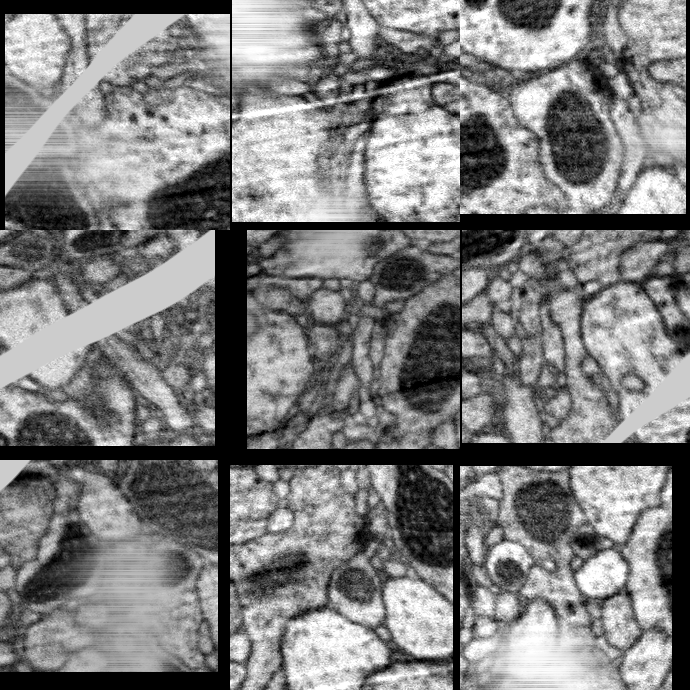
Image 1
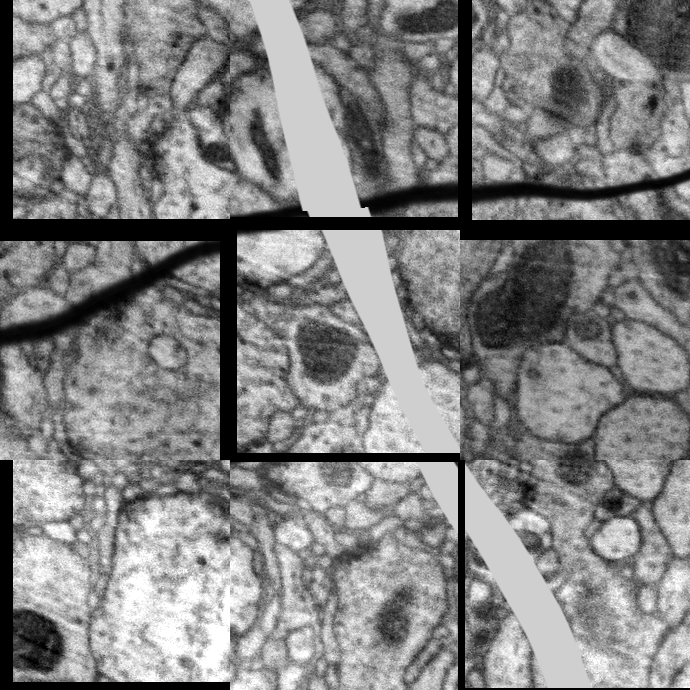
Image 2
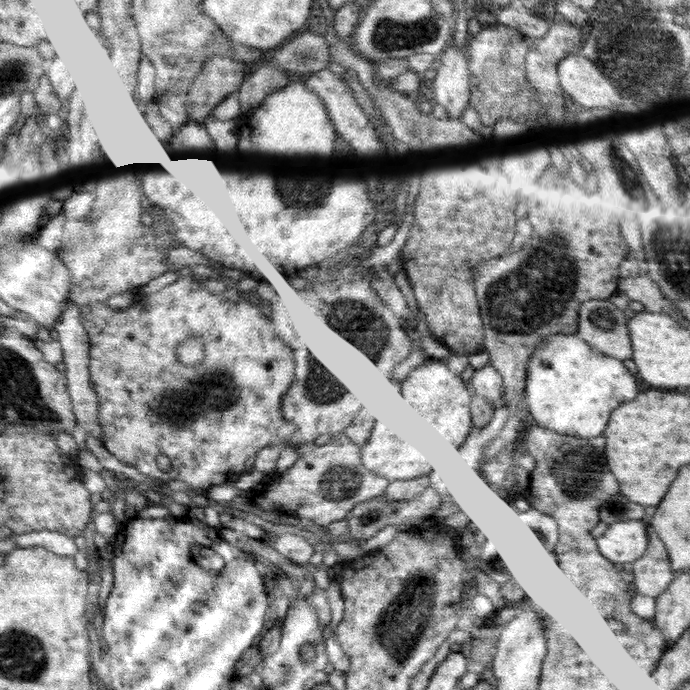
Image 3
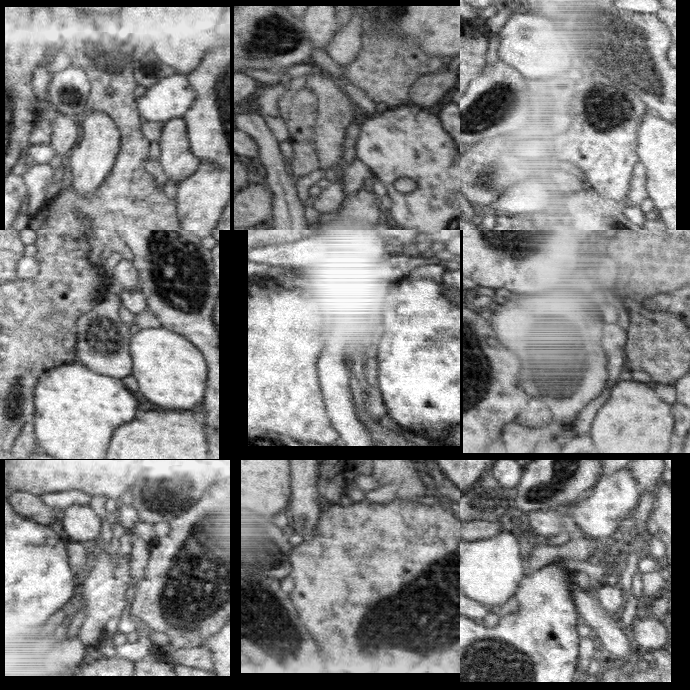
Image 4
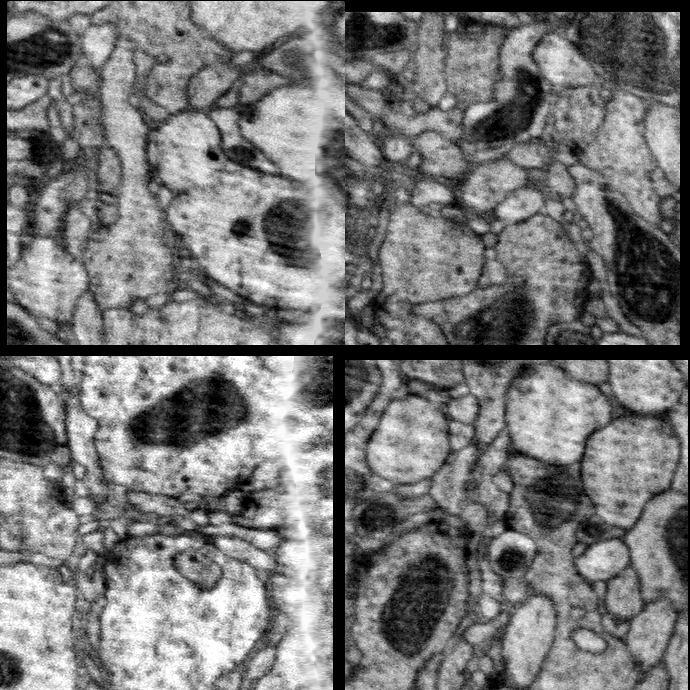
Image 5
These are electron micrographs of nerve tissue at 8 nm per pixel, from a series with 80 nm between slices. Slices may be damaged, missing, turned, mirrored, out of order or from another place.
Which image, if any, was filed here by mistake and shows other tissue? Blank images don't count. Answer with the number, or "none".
none

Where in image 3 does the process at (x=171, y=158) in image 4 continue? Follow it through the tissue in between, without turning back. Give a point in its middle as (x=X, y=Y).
(x=652, y=575)

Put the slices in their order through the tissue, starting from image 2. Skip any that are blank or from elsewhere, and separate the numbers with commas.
2, 3, 5, 1, 4

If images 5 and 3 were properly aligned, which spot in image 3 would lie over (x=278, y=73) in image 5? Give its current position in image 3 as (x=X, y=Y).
(x=284, y=76)

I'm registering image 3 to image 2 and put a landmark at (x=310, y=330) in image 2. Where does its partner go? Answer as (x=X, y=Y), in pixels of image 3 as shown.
(x=341, y=317)

